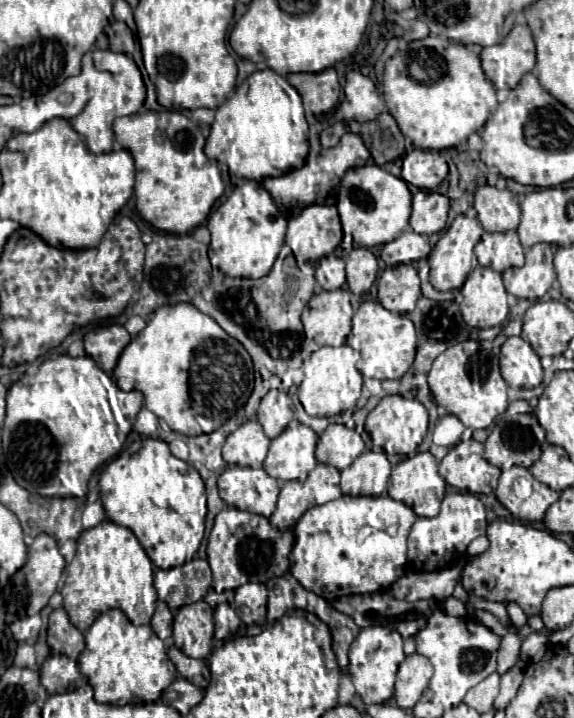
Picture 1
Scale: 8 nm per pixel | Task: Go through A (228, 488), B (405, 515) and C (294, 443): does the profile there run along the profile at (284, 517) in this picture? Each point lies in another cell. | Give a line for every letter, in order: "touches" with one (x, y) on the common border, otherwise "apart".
A: touches (279, 487)
B: touches (314, 506)
C: touches (296, 479)

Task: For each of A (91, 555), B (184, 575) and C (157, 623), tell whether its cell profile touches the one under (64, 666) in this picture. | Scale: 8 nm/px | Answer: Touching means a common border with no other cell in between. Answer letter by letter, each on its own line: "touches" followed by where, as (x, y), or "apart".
A: apart
B: apart
C: apart

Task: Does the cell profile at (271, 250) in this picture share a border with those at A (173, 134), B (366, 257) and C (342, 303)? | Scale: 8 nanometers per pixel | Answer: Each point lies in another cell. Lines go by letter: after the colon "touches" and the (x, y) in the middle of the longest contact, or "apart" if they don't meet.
A: touches (211, 211)
B: apart
C: apart

